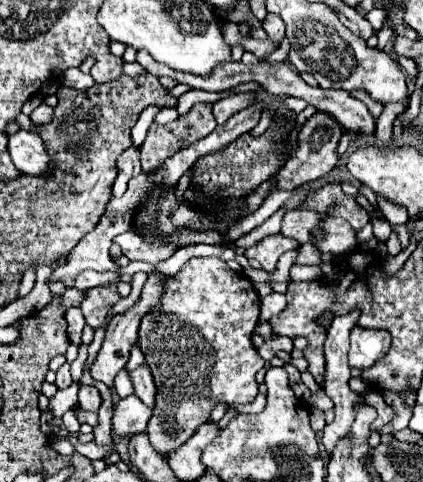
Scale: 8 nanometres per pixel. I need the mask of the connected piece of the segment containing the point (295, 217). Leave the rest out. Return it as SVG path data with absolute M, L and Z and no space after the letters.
M295 209L295 211L287 211L283 217L283 225L281 225L281 233L285 237L295 239L297 243L309 243L311 241L311 227L317 223L319 213L317 211L303 211L303 209Z

